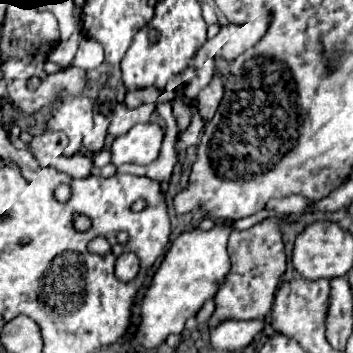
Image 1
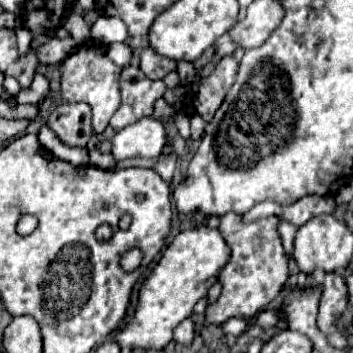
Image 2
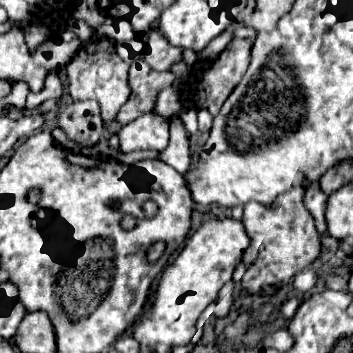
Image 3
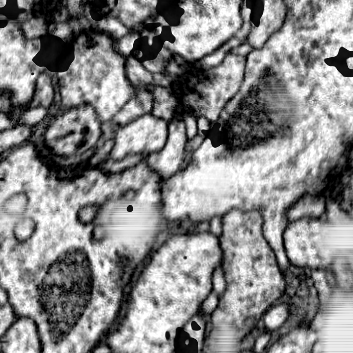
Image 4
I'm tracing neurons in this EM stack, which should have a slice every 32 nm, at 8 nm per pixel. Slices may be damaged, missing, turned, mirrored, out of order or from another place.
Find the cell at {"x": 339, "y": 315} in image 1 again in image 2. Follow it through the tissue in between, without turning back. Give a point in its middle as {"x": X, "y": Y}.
{"x": 334, "y": 302}

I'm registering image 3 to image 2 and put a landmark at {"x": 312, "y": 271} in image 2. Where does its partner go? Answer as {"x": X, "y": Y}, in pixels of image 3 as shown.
{"x": 344, "y": 239}

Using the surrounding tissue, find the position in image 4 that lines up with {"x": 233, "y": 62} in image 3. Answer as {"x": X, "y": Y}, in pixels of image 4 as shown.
{"x": 226, "y": 76}

